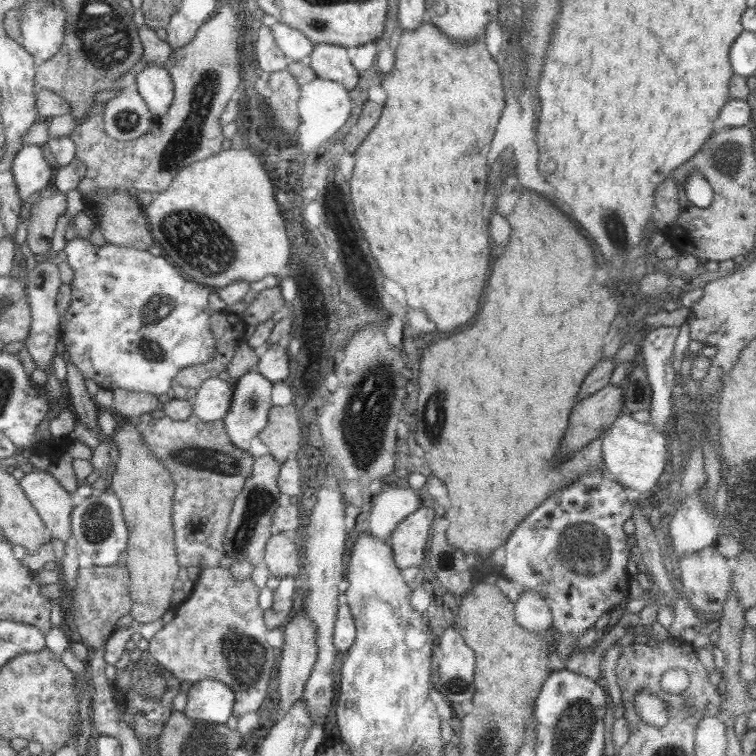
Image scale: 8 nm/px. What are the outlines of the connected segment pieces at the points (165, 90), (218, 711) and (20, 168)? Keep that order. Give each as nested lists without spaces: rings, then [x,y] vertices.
[[[146,63],[135,78],[136,91],[154,119],[166,114],[174,97],[173,83],[166,68]]]
[[[203,679],[185,686],[187,692],[184,713],[189,718],[225,724],[233,715],[235,694],[221,681]]]
[[[24,145],[12,161],[12,172],[22,201],[34,192],[50,187],[54,178],[54,169],[44,159],[41,146]]]

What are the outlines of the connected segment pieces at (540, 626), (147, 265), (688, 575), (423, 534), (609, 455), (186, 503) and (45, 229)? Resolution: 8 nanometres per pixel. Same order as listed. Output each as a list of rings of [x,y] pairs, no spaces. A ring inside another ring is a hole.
[[[520,591],[514,608],[515,622],[527,631],[547,636],[553,624],[550,608],[536,591]]]
[[[74,237],[72,240],[67,241],[63,250],[66,252],[66,262],[72,267],[74,276],[70,284],[72,300],[67,306],[66,314],[59,320],[60,339],[63,340],[65,350],[70,355],[70,362],[80,370],[85,379],[93,380],[100,388],[106,388],[106,390],[113,391],[121,388],[127,391],[150,392],[158,397],[170,390],[173,377],[178,374],[179,370],[202,365],[212,360],[214,353],[216,353],[217,342],[210,330],[209,316],[211,309],[208,307],[208,295],[211,291],[207,285],[198,284],[198,282],[190,279],[189,276],[180,272],[176,266],[172,266],[168,260],[138,248],[118,246],[108,242],[104,246],[98,247],[90,243],[88,239]]]
[[[716,545],[704,548],[702,552],[692,552],[675,562],[676,570],[680,575],[679,590],[688,600],[688,603],[702,610],[704,614],[718,615],[726,603],[731,591],[733,574],[729,570],[727,559],[716,549]]]
[[[420,506],[392,531],[390,544],[398,569],[422,567],[428,536],[433,533],[432,527],[439,512],[437,508]]]
[[[623,412],[602,437],[602,454],[605,470],[632,494],[652,492],[666,463],[673,459],[668,448],[668,438],[652,423],[638,422],[631,414]]]
[[[192,414],[183,421],[164,416],[147,423],[136,420],[136,425],[149,451],[166,467],[175,484],[172,522],[178,564],[186,569],[219,566],[225,556],[223,542],[229,516],[255,458],[230,442],[223,420],[204,422]]]
[[[58,190],[41,197],[30,210],[25,240],[33,254],[48,256],[51,253],[51,240],[54,236],[57,220],[66,214],[68,198]]]

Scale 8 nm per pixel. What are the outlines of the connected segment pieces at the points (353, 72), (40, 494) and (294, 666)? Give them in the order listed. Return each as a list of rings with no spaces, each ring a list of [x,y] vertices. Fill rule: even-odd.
[[[315,44],[308,62],[317,77],[328,82],[342,82],[344,88],[352,90],[358,84],[359,75],[347,49],[334,44]]]
[[[33,470],[30,473],[19,475],[19,485],[23,488],[28,500],[41,516],[45,528],[54,538],[62,541],[64,544],[72,544],[71,531],[71,512],[74,508],[72,504],[71,493],[66,491],[50,473],[46,471]]]
[[[299,603],[291,619],[282,626],[285,643],[279,650],[278,694],[280,694],[280,712],[285,713],[297,700],[303,698],[304,688],[317,659],[316,630],[318,624],[312,623],[306,615],[305,604]]]

